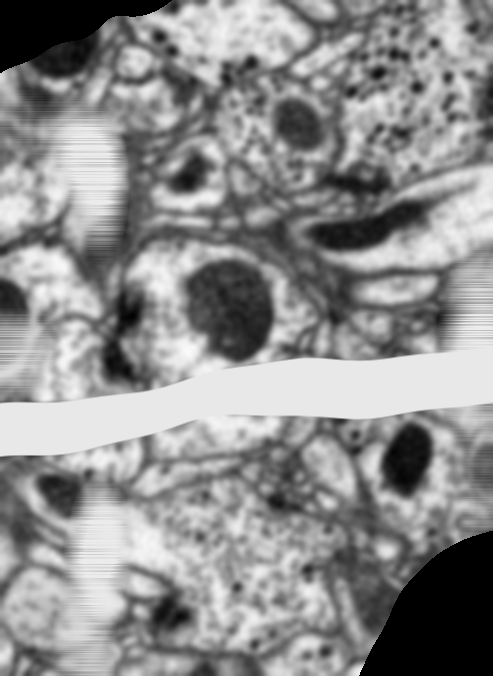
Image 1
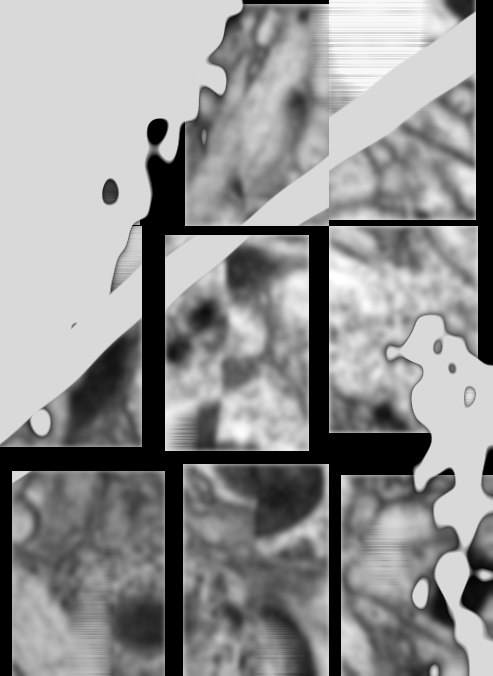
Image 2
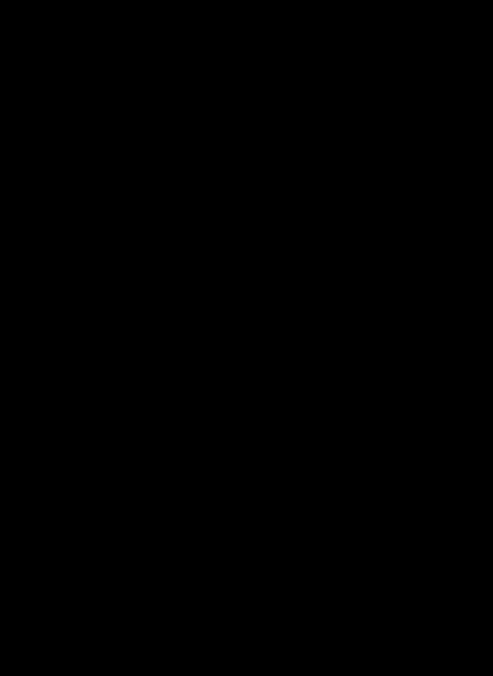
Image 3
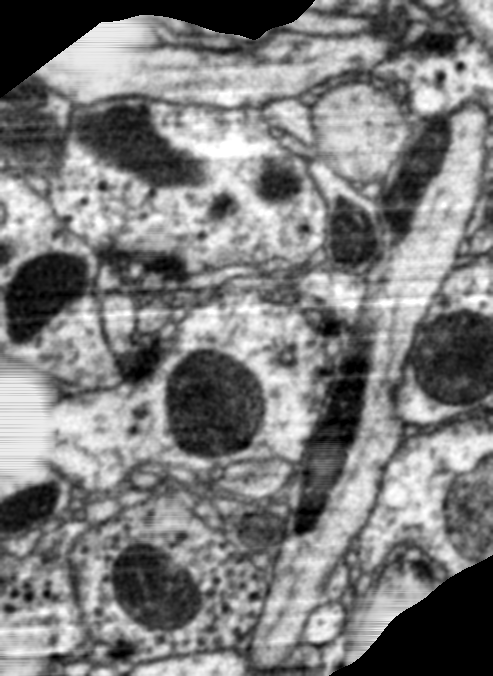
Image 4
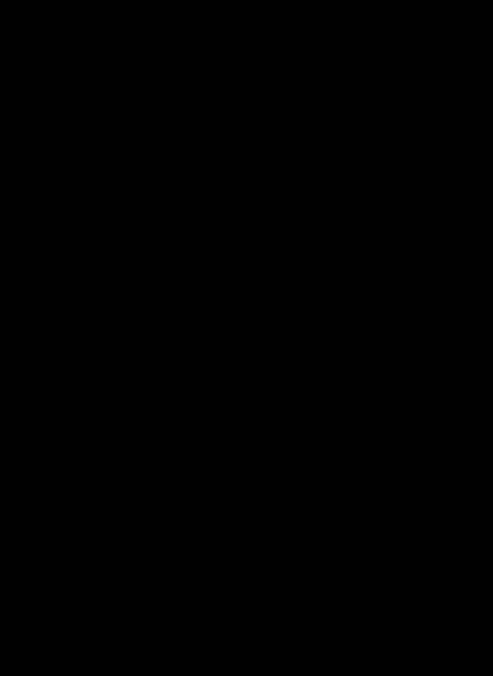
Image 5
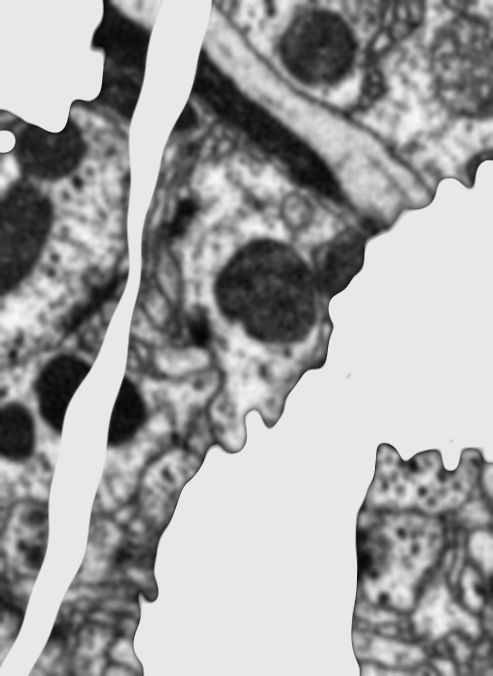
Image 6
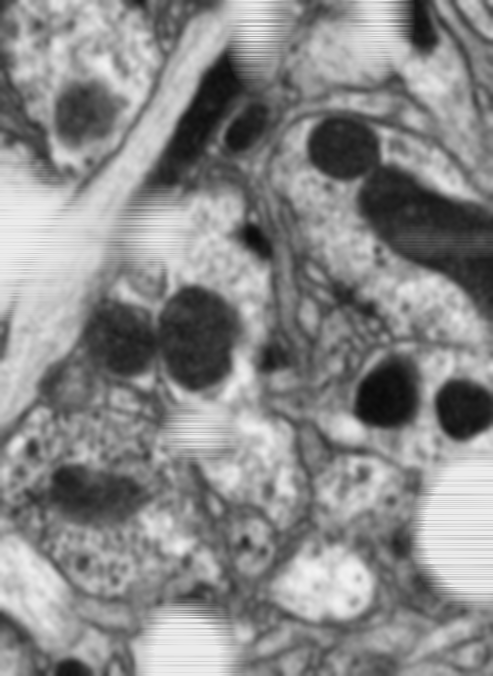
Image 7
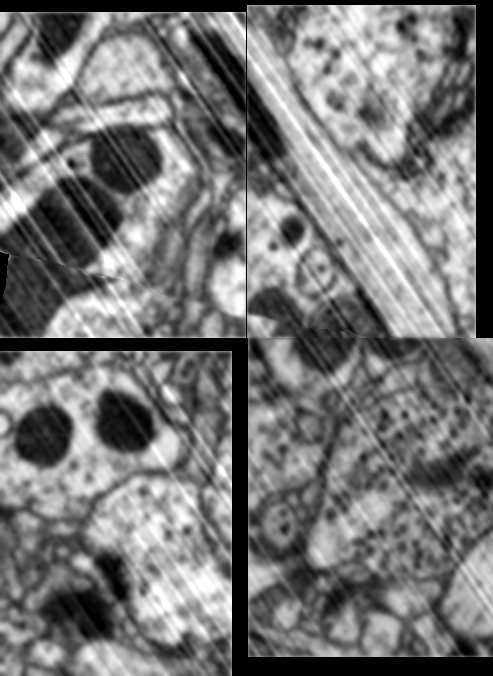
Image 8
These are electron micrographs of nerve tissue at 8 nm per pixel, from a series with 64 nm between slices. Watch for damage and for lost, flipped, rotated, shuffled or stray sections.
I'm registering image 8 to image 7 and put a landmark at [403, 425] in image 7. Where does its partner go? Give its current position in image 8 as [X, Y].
[105, 450]

